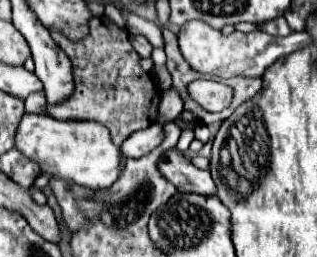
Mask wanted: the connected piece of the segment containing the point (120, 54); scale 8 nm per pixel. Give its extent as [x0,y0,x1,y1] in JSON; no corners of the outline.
[47,17,159,145]

